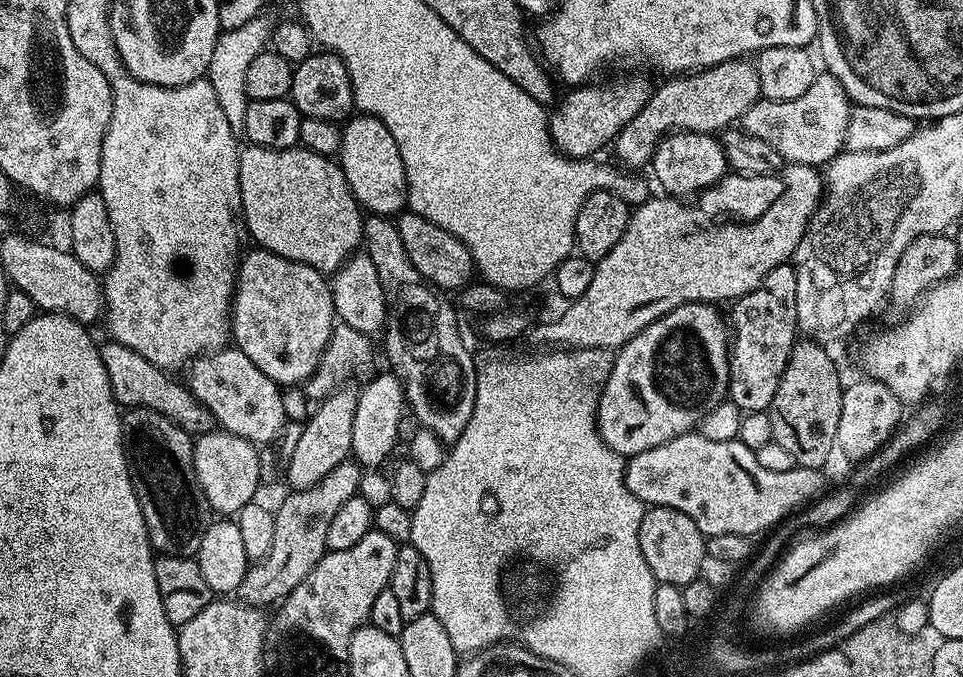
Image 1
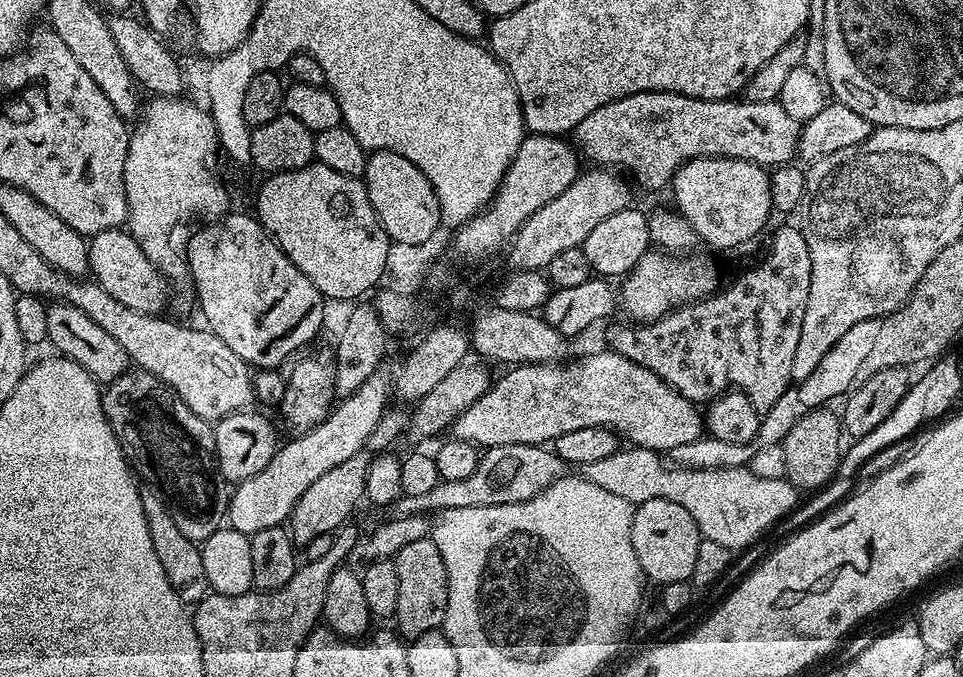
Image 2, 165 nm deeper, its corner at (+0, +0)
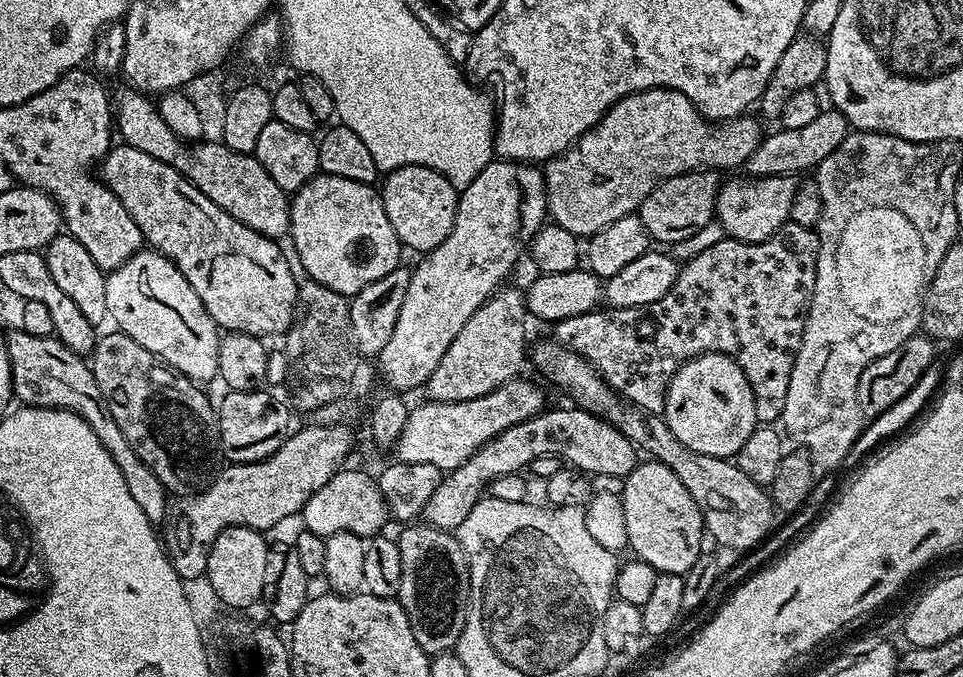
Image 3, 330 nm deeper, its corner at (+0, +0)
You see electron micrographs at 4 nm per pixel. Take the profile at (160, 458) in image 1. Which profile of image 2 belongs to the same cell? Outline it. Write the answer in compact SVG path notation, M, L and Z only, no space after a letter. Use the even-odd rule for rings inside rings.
M133 367L114 378L103 389L100 397L106 418L114 430L120 449L124 451L124 458L128 461L133 473L147 487L156 489L156 493L164 500L170 518L174 518L178 530L186 534L186 538L203 542L214 534L218 527L216 508L212 505L212 496L204 489L212 479L217 479L216 467L216 433L209 421L203 420L182 398L178 398L176 391L166 382L154 378L154 374L142 368Z

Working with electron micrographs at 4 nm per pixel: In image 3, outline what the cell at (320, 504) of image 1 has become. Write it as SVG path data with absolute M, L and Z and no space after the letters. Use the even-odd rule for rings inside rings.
M501 287L489 297L450 344L438 367L428 379L424 394L431 403L449 404L454 401L470 401L492 393L506 381L515 379L523 362L526 362L527 301L523 291Z

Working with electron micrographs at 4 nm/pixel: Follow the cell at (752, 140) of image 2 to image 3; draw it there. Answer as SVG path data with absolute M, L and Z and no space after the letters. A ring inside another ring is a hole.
M647 88L632 92L609 106L593 128L543 165L548 216L577 238L590 238L598 234L598 230L610 226L610 222L633 215L646 194L650 194L650 190L666 178L674 178L683 172L725 170L736 168L739 164L740 167L747 165L750 154L754 154L762 139L761 121L753 116L745 114L732 120L713 122L699 112L686 94L673 88Z

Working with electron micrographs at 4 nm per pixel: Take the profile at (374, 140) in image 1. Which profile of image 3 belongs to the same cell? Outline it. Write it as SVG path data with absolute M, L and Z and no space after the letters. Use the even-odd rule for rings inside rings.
M402 166L387 173L383 180L384 188L379 189L379 194L386 206L386 218L390 218L390 226L394 226L401 245L419 254L433 252L454 226L454 214L460 201L458 189L445 176L426 166Z

